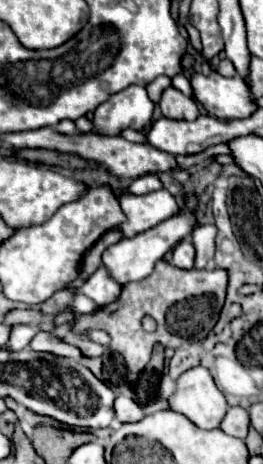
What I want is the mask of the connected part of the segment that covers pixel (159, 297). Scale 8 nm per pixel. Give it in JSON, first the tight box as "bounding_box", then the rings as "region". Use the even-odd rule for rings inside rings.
{"bounding_box":[60,261,228,373],"region":[[[158,261],[154,271],[134,283],[128,283],[122,287],[122,293],[116,301],[96,309],[94,313],[84,313],[74,317],[74,327],[68,331],[64,337],[60,337],[64,343],[74,345],[82,351],[86,357],[100,357],[102,355],[102,345],[92,343],[84,337],[80,337],[86,329],[102,329],[110,335],[110,345],[104,347],[120,353],[128,365],[130,371],[140,373],[152,355],[152,349],[156,343],[164,347],[178,347],[178,341],[168,343],[168,337],[176,339],[190,339],[190,341],[200,341],[204,339],[216,325],[218,315],[224,305],[226,297],[226,285],[228,285],[228,273],[224,269],[178,269],[166,261]],[[144,315],[152,315],[156,319],[156,331],[154,333],[144,333],[140,321]]]}

